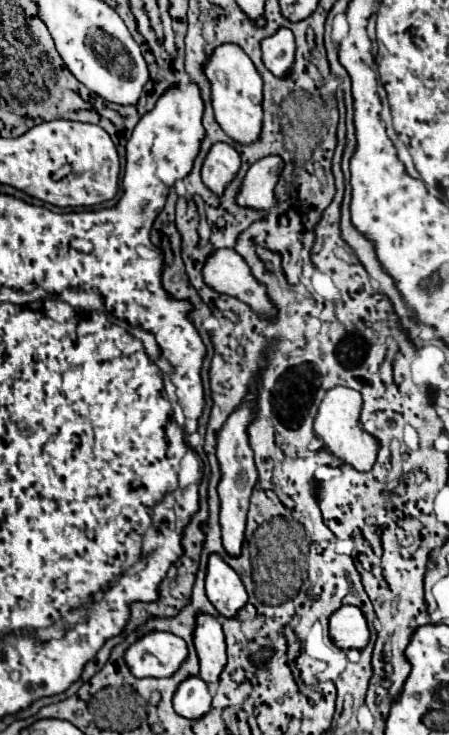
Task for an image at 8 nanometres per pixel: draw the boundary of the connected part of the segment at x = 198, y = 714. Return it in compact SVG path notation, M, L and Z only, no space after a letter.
M190 677L180 683L176 697L174 697L174 711L186 719L202 719L210 711L212 695L208 685L200 681L200 677Z

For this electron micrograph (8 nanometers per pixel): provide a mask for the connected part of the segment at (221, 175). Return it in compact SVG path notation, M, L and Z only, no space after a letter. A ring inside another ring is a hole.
M226 143L212 145L202 165L202 181L214 195L220 197L224 189L230 185L230 181L236 177L238 169L240 169L240 155L236 153L234 147Z

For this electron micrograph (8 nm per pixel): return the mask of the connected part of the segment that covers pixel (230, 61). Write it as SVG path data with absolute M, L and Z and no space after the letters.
M222 45L210 57L206 75L212 83L212 107L224 133L236 143L256 143L262 131L262 77L238 45Z

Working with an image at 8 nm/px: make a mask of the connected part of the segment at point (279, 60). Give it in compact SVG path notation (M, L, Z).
M278 29L276 35L262 41L262 61L276 77L288 77L294 65L296 43L290 29Z

